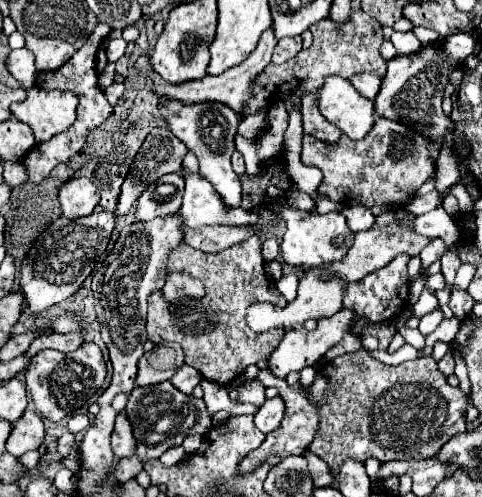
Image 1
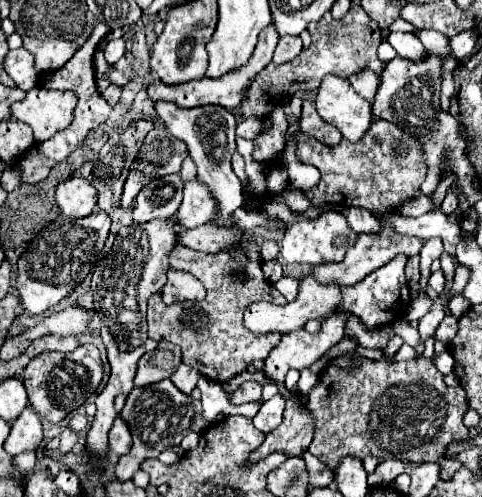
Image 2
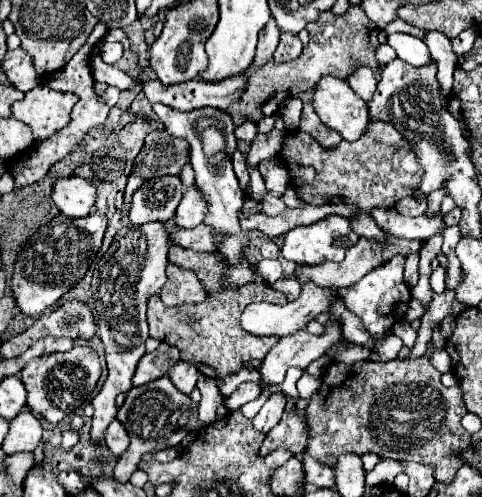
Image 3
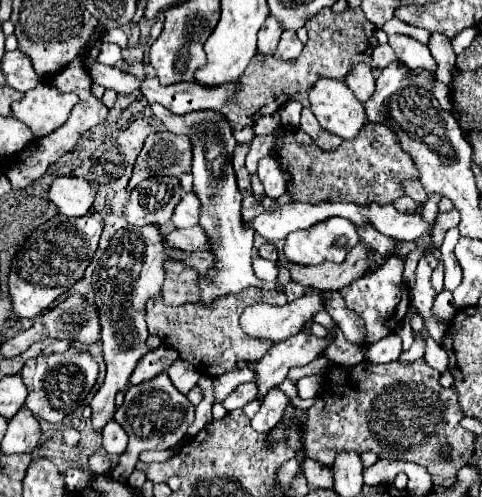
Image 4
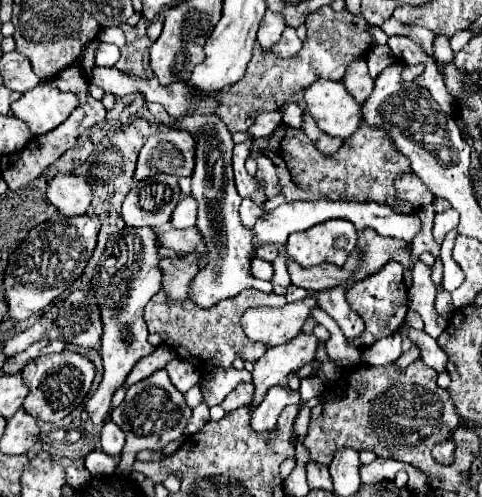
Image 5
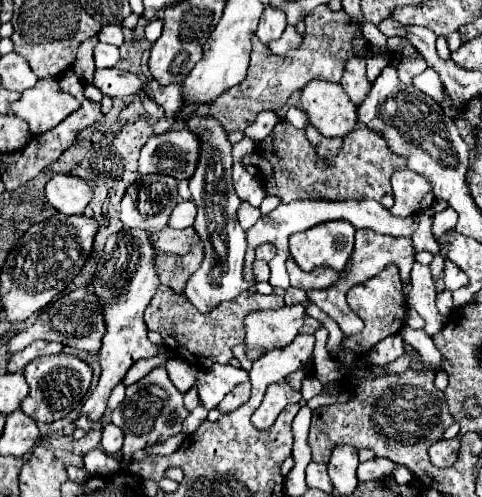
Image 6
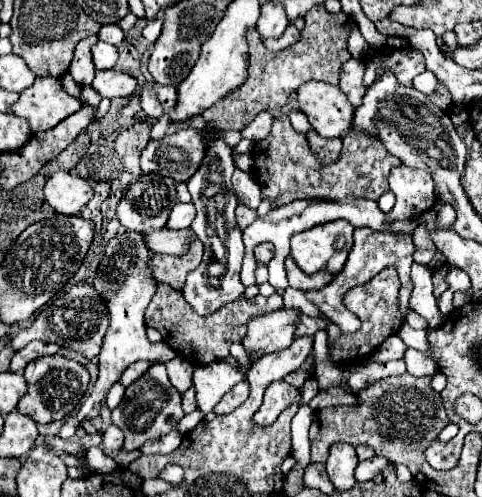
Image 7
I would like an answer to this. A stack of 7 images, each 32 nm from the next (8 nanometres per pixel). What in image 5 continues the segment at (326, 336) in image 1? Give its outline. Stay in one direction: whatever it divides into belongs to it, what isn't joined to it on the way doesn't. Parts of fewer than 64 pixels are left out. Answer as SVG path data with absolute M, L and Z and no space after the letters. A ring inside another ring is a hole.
M300 332L286 344L268 348L266 354L256 362L252 370L252 378L254 378L252 382L256 386L256 398L252 400L252 404L262 402L270 386L286 384L284 380L292 370L302 368L304 364L312 362L316 356L318 344L320 342L314 334Z

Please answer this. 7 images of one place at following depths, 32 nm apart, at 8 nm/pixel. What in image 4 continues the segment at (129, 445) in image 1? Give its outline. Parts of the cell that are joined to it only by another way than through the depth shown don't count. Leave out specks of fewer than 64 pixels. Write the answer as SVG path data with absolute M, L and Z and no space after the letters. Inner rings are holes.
M112 420L106 424L106 428L102 430L102 444L106 448L106 452L124 452L126 446L128 446L128 434L124 432L124 428Z

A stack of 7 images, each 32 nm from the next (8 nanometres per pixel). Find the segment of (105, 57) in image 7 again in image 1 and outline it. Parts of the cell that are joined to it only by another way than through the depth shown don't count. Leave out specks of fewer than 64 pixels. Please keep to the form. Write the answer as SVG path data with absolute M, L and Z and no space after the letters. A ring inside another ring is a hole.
M114 38L114 40L110 40L110 42L108 42L108 48L106 48L106 56L108 56L108 60L110 60L110 62L120 60L120 58L124 56L126 46L128 46L128 42L126 42L124 38Z

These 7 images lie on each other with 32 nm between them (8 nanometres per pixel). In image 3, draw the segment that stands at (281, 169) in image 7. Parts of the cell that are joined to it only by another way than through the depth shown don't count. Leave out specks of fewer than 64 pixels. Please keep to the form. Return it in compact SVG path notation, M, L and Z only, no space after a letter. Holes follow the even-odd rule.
M372 122L360 140L342 140L336 148L322 148L306 132L288 132L284 138L282 158L290 158L302 166L314 166L318 176L312 186L296 186L298 196L312 204L354 204L360 210L374 208L394 208L402 198L412 196L414 188L422 182L424 170L420 168L418 156L412 142L406 140L392 124Z

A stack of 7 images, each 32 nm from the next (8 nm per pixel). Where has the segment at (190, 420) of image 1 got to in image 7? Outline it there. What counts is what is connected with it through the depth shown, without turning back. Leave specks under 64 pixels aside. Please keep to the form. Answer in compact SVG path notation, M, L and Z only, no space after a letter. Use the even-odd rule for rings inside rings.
M154 364L140 380L136 380L134 384L130 384L126 388L124 400L112 410L112 424L116 424L126 440L124 440L124 452L132 452L142 448L142 444L146 440L158 440L174 430L178 430L178 422L186 416L186 412L182 410L182 396L180 392L176 392L176 388L172 388L166 368Z

